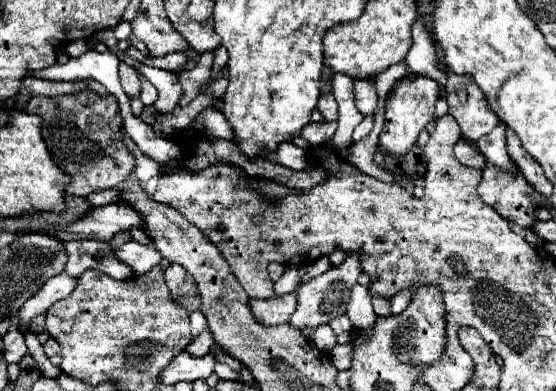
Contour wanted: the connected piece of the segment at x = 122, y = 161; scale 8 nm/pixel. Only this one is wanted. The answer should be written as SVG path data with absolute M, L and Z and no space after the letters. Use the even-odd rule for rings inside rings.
M94 91L58 97L38 95L28 101L26 113L42 117L42 137L52 159L74 177L74 183L68 187L68 195L86 197L104 189L120 187L134 171L136 161L120 133L124 121L120 117L118 101L114 95L108 95L104 99Z

